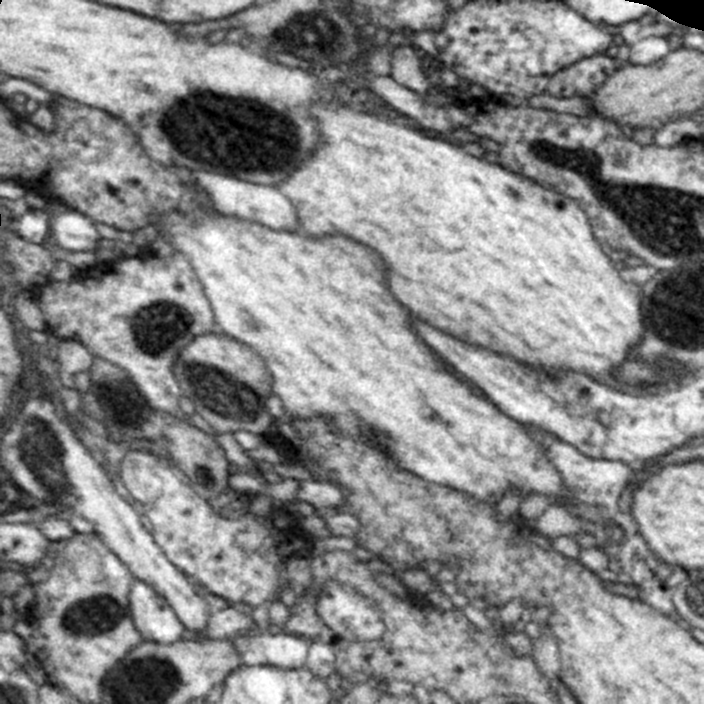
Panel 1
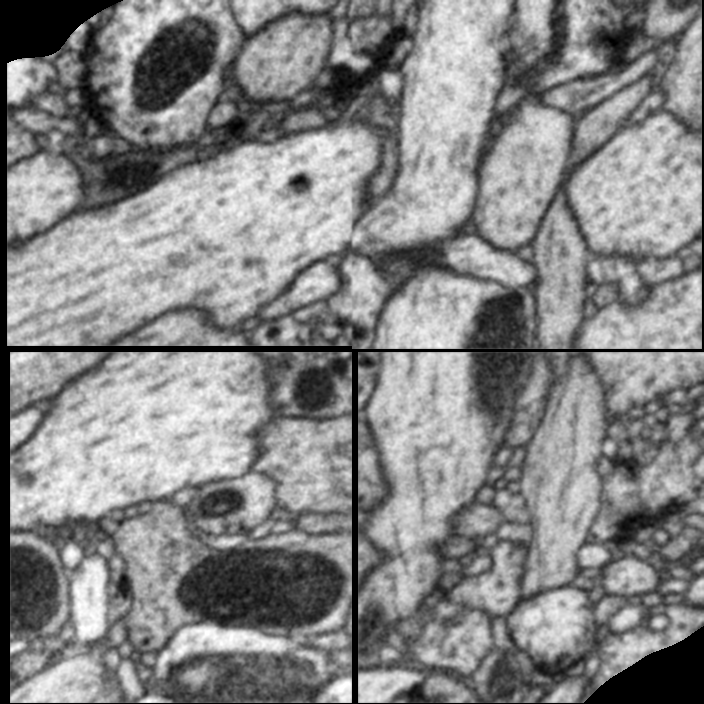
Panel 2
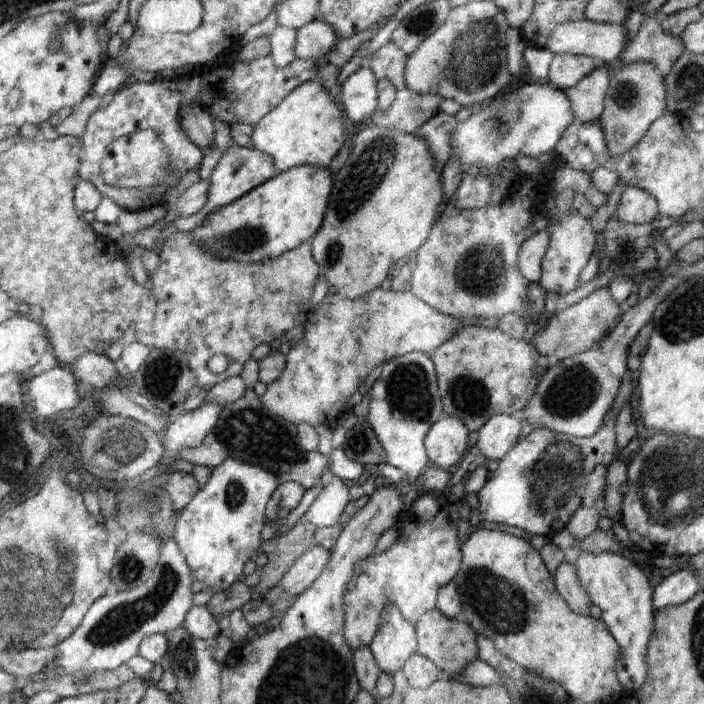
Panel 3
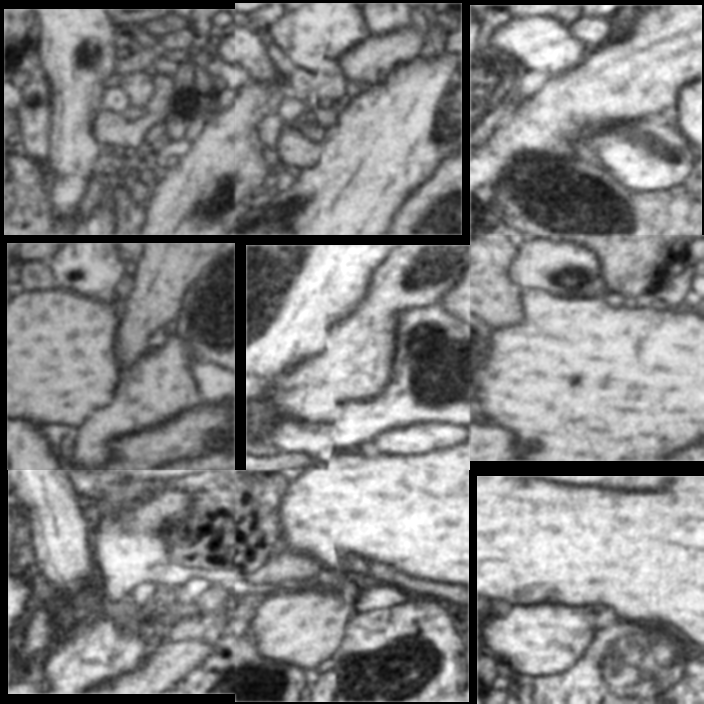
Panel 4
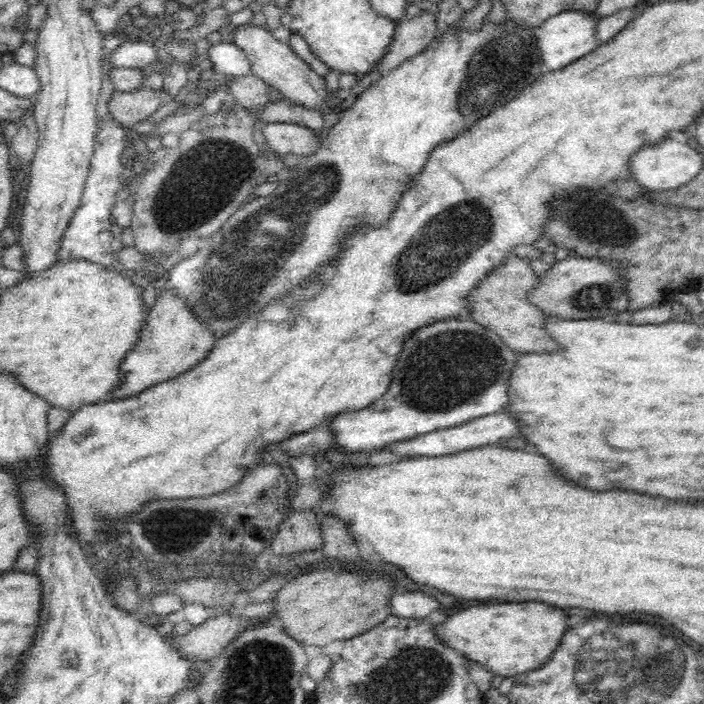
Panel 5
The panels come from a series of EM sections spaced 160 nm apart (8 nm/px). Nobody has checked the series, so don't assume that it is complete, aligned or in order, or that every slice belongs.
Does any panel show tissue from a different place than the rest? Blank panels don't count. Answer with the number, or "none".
3

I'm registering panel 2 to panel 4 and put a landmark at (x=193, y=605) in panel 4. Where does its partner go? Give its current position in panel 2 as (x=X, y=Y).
(x=369, y=46)

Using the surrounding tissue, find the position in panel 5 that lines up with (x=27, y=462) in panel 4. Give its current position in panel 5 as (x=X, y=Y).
(x=20, y=445)

